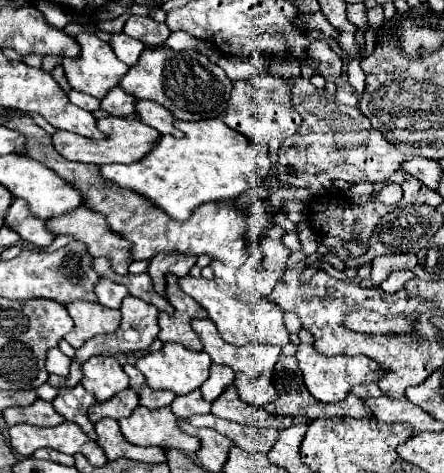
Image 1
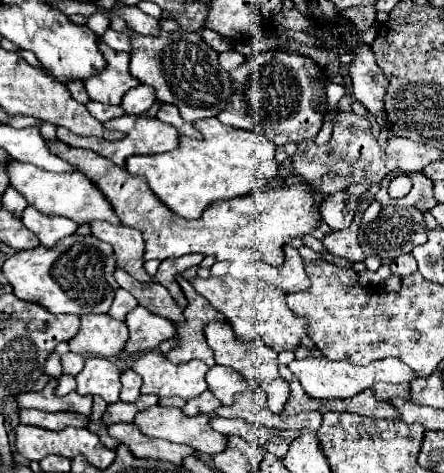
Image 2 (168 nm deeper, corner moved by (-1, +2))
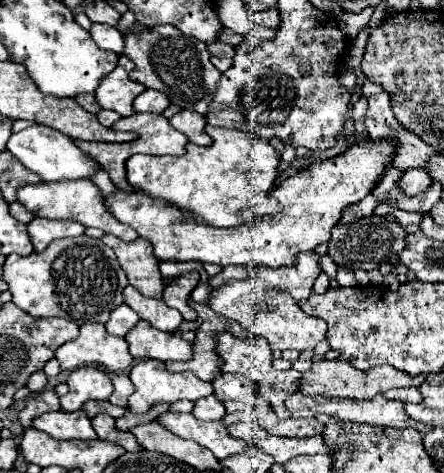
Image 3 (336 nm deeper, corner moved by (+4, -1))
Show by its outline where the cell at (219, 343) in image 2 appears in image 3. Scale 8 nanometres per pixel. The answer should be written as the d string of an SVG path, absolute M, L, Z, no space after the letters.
M221 334L221 336L217 336L217 342L219 342L219 356L223 358L223 372L243 374L249 380L253 380L259 386L259 394L273 404L273 410L277 412L277 416L283 418L283 420L291 418L289 410L285 408L285 398L299 390L299 386L301 386L301 372L297 372L297 370L287 370L287 372L275 370L271 366L273 350L269 348L265 338L241 340L241 338L235 338L231 334Z

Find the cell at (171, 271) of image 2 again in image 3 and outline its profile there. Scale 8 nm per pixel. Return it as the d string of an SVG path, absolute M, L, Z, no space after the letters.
M189 272L183 274L179 278L173 280L173 284L169 284L163 292L163 302L169 308L175 308L181 312L181 316L189 322L197 320L197 314L193 312L193 308L189 306L189 296L193 292L193 288L199 284L199 274L197 272Z

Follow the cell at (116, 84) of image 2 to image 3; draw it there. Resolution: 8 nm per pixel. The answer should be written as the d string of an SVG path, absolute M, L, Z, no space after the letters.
M119 56L117 68L113 72L109 72L99 88L95 90L95 98L101 104L101 108L107 110L115 110L121 116L131 116L135 114L133 110L133 100L145 92L145 86L129 80L129 72L133 70L133 64L127 56Z

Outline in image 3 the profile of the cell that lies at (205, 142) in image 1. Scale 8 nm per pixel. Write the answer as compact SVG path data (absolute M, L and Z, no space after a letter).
M207 126L205 132L213 138L213 144L207 148L201 148L197 144L187 144L187 154L181 158L175 156L131 156L127 160L127 180L131 186L143 190L145 194L153 198L163 198L169 204L199 214L207 224L213 226L237 226L237 214L249 210L251 206L263 204L267 194L277 186L279 178L279 154L269 144L267 138L253 136L251 132L241 130L225 130L225 128L213 128Z

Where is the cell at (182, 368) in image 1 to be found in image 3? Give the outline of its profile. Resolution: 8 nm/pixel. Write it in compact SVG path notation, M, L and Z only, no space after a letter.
M141 360L137 362L131 372L129 372L129 378L135 386L135 392L131 394L129 398L129 410L133 414L143 414L147 410L151 410L155 404L161 404L161 402L177 402L177 400L199 400L199 398L205 398L209 394L213 394L213 384L211 382L203 382L199 380L193 372L167 372L165 364L159 362L159 360Z

